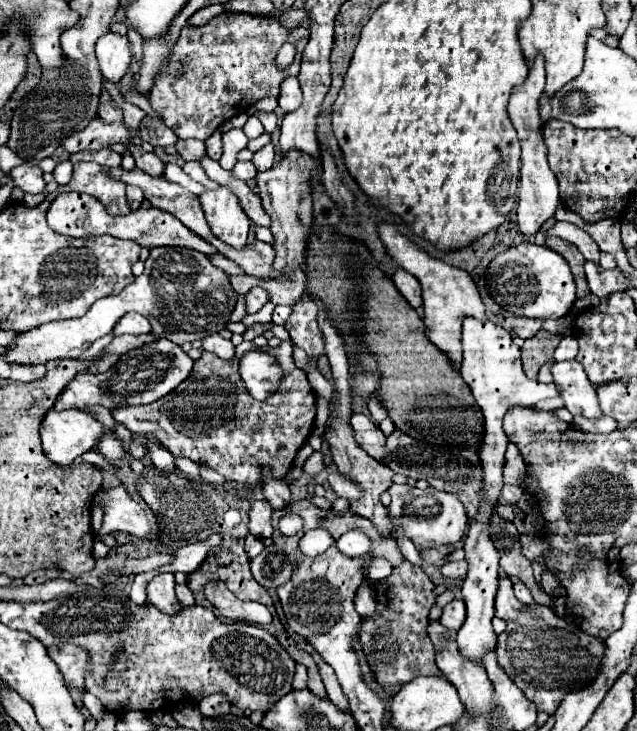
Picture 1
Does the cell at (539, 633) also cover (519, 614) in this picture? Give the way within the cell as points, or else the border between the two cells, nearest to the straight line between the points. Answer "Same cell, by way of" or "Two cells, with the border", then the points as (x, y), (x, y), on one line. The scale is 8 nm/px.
Same cell, by way of (531, 625)

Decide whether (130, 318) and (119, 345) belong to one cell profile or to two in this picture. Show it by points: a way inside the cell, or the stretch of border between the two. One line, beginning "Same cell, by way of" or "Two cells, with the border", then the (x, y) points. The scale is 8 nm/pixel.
Two cells, with the border (115, 336), (121, 336), (124, 334), (142, 335), (149, 334), (152, 332)

